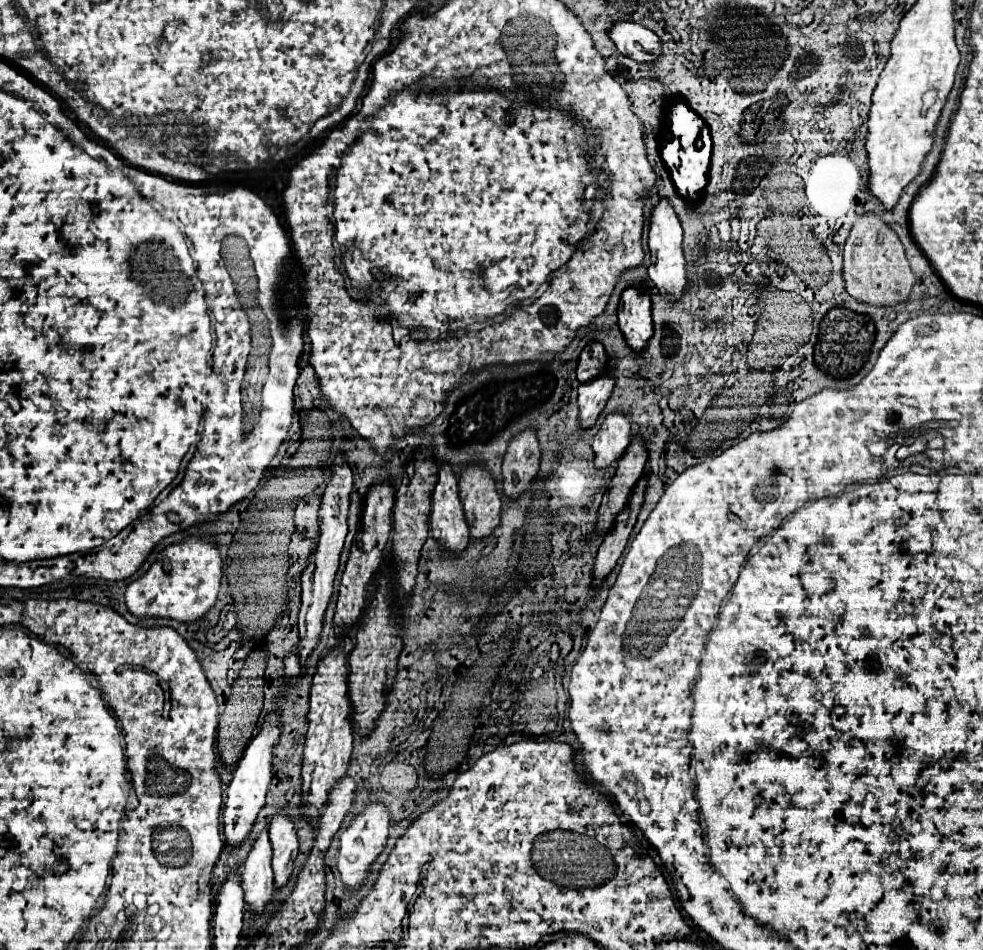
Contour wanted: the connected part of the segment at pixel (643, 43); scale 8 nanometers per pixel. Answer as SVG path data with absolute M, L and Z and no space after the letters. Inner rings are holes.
M630 19L614 21L608 29L608 37L620 53L630 55L640 63L654 61L660 55L660 39L650 29Z

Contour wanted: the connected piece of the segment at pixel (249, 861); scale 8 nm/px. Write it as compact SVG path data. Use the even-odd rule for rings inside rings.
M264 827L242 867L242 883L246 891L246 903L252 911L260 913L274 893L272 875L272 845L268 839L268 827Z

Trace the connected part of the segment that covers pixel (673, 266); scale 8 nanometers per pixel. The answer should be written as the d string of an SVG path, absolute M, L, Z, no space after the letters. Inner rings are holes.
M660 197L658 203L652 207L648 247L650 247L650 261L652 261L652 265L648 267L648 277L654 281L654 285L660 291L678 295L682 287L686 287L688 283L686 269L684 269L684 255L682 255L682 225L674 213L674 207L666 197Z

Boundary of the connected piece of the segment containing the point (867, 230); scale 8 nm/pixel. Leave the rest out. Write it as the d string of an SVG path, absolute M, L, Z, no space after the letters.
M866 213L858 215L856 223L850 229L850 235L844 245L844 281L846 291L858 299L872 305L896 305L906 301L912 285L916 283L904 247L898 235L888 227L878 215Z

